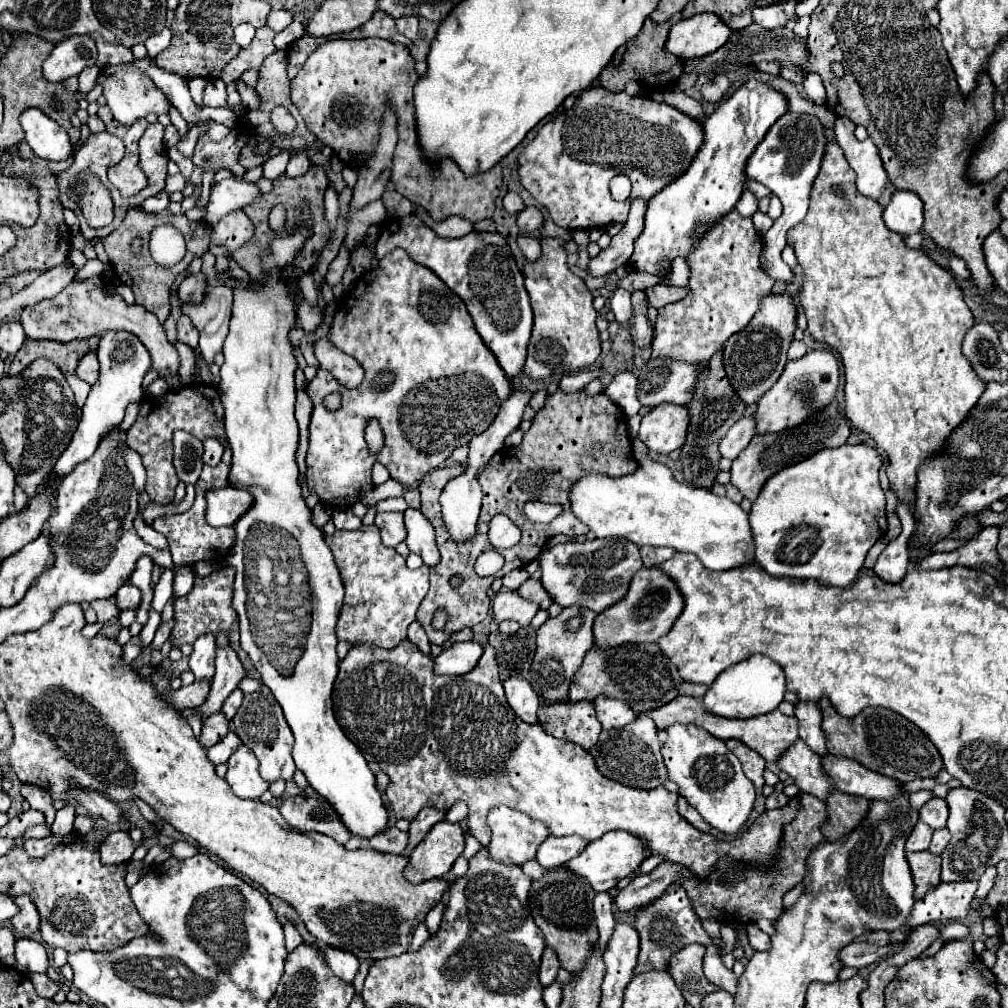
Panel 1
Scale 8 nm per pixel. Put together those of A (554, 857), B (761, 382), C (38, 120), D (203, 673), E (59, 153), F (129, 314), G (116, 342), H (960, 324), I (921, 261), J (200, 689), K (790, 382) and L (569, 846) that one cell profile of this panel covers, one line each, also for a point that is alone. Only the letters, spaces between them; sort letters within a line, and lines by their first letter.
A L
B
C E
D
F
G
H I
J
K

